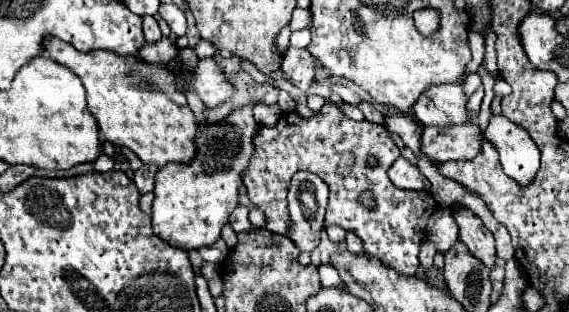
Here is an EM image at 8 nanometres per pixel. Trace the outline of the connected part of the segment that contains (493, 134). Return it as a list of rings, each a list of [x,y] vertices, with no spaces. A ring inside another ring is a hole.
[[[491,115],[491,123],[485,129],[485,139],[495,145],[505,175],[521,187],[533,183],[541,155],[525,129],[511,123],[505,115]]]

